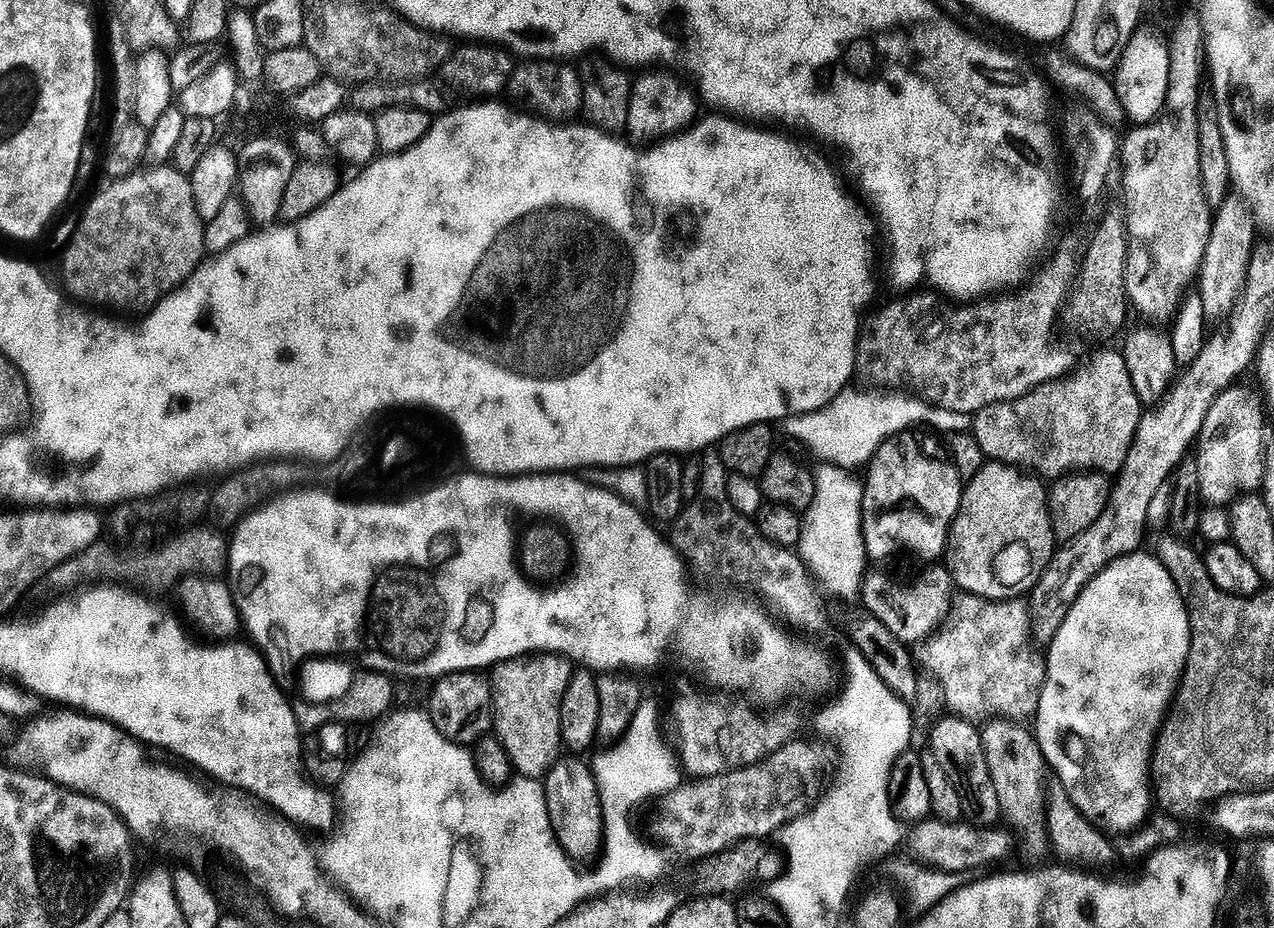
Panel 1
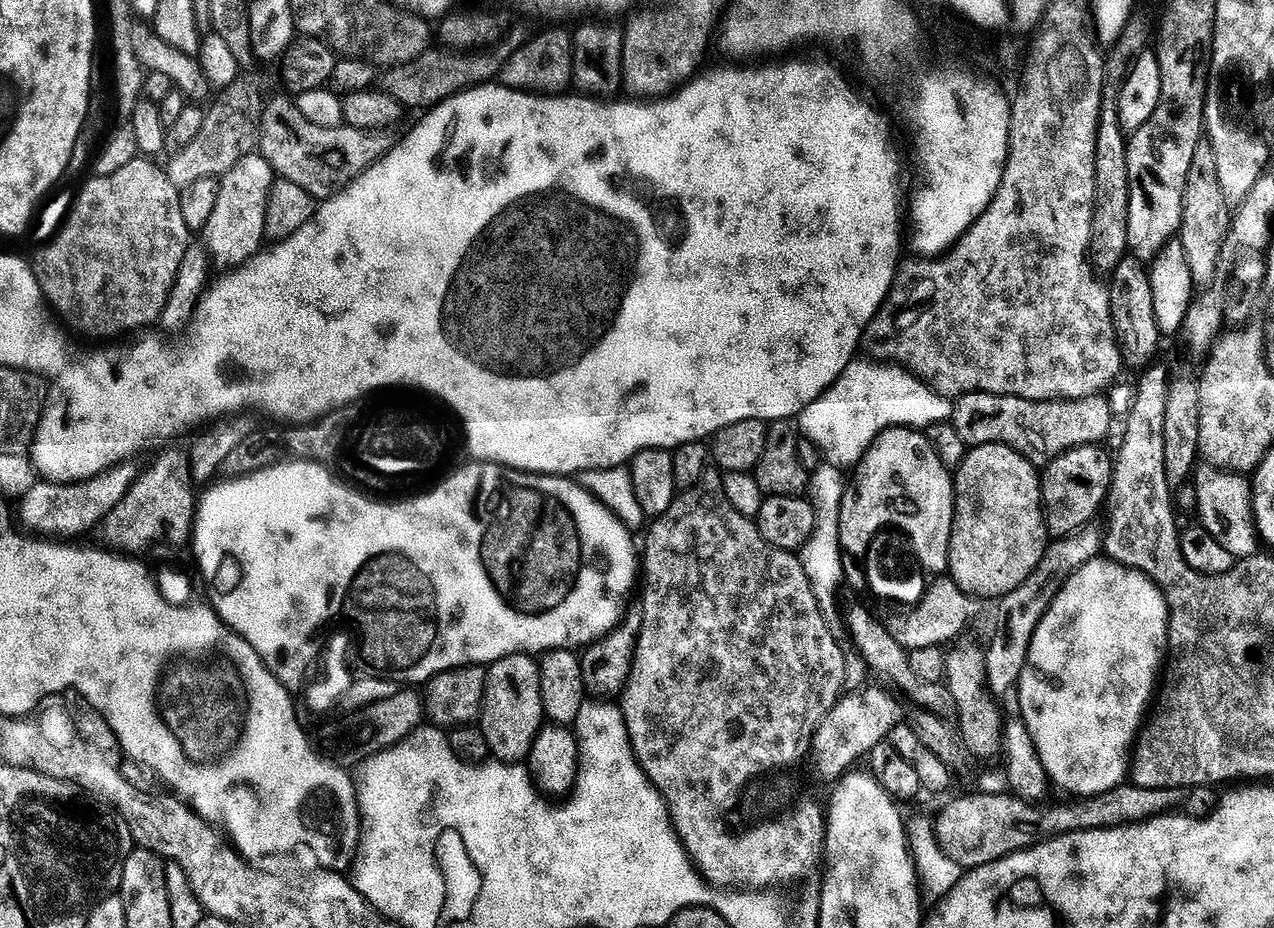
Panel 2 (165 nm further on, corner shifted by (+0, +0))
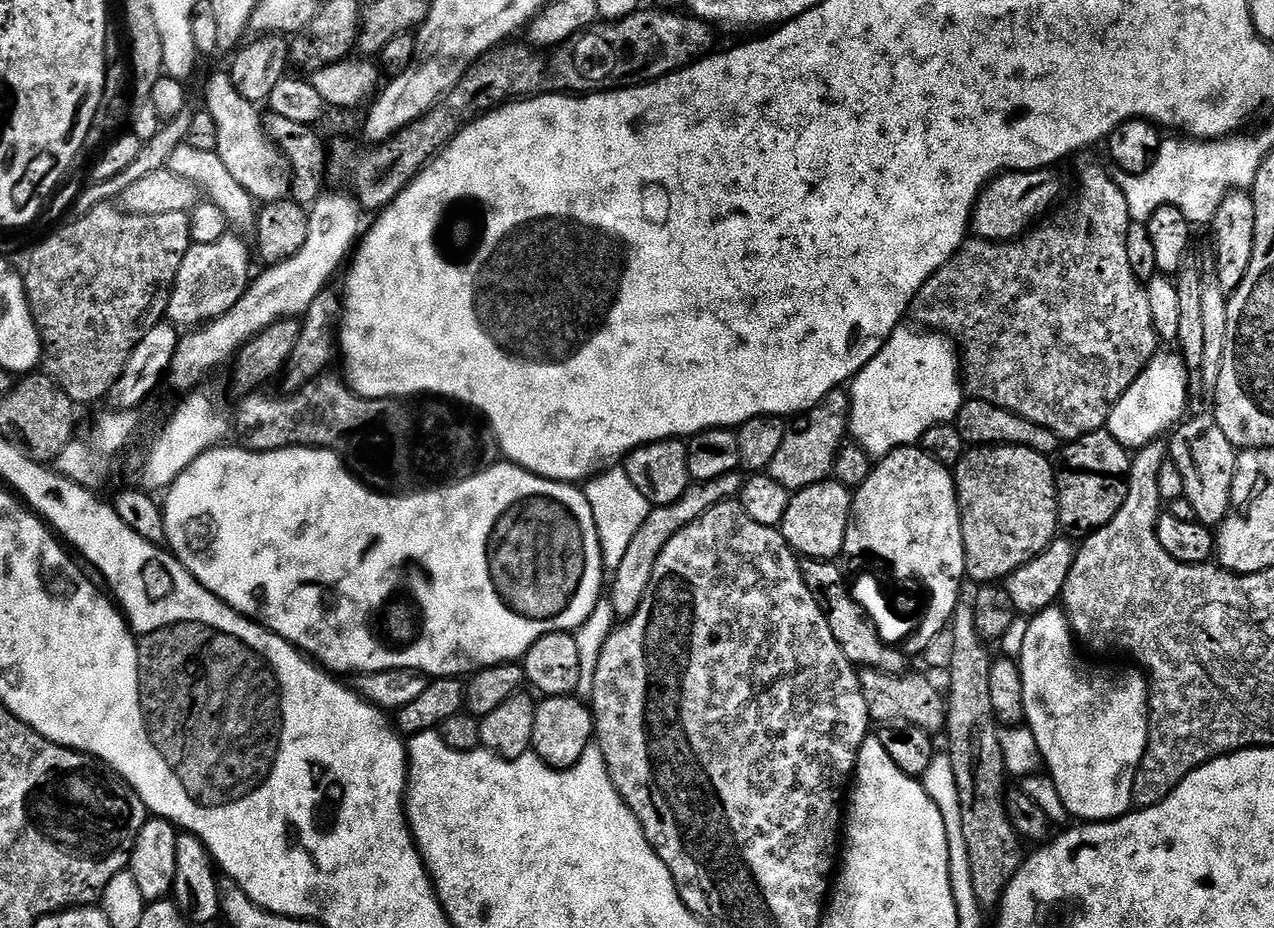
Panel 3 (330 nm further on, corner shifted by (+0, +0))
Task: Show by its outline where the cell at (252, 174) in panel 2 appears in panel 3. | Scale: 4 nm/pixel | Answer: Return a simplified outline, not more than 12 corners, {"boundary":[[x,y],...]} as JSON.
{"boundary":[[237,233],[192,244],[182,258],[167,319],[207,324],[252,280]]}

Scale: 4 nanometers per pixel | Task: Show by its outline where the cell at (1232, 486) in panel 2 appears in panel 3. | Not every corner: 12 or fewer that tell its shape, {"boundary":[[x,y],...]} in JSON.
{"boundary":[[1213,413],[1169,439],[1195,519],[1208,527],[1232,503],[1237,449]]}

